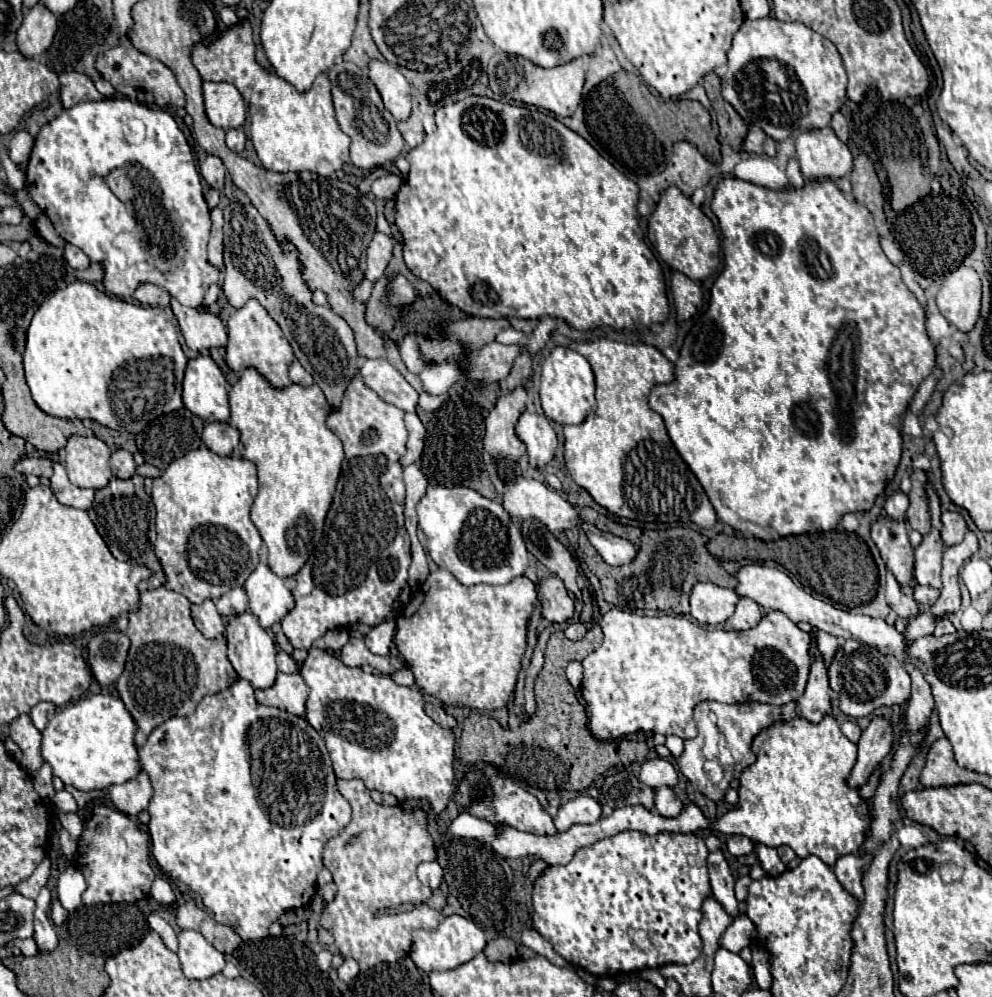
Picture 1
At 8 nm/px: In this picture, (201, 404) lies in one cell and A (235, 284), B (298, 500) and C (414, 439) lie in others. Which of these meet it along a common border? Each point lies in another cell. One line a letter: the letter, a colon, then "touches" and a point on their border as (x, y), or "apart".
A: apart
B: touches (228, 403)
C: apart

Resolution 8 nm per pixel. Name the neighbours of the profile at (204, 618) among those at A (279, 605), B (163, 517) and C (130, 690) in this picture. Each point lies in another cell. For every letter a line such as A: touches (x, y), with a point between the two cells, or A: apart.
A: apart
B: touches (203, 601)
C: touches (198, 628)

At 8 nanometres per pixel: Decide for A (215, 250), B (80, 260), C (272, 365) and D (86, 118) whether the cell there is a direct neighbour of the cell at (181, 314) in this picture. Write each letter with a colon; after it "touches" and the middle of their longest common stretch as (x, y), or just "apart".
A: apart
B: apart
C: touches (227, 336)
D: touches (185, 305)

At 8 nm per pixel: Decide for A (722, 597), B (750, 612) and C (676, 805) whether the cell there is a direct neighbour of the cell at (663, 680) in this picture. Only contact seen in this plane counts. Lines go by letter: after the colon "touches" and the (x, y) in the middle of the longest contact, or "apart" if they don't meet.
A: touches (700, 623)
B: touches (751, 627)
C: apart

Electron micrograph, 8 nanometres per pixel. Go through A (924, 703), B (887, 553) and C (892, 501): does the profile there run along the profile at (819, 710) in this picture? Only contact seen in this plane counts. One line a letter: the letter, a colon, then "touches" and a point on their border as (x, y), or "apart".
A: apart
B: apart
C: apart

